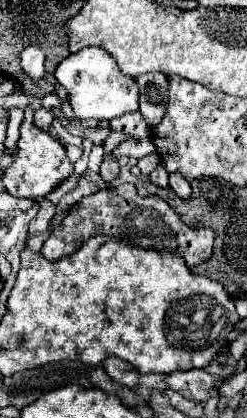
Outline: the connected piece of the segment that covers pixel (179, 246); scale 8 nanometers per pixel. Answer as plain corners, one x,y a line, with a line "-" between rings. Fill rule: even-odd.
122,184
118,188
104,188
96,194
90,194
80,200
78,208
74,208
62,222
62,226
50,234
50,238
42,246
42,256
50,262
76,252
86,240
92,236
110,236
118,240
128,240
138,248
160,250
160,252
178,252
186,260
188,268
194,268
206,262
212,256
214,232
210,228
200,228
198,232
188,228
180,216
158,196
138,196
132,184

